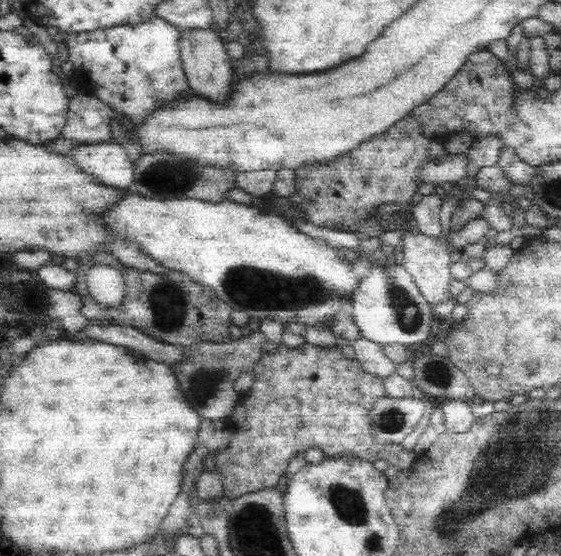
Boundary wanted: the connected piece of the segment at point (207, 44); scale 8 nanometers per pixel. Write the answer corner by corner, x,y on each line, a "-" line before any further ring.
210,30
183,31
181,41
182,62
192,91
204,100
208,100
216,106
227,108
231,104
234,91
234,62
230,59
230,53
226,51
224,42
216,32

